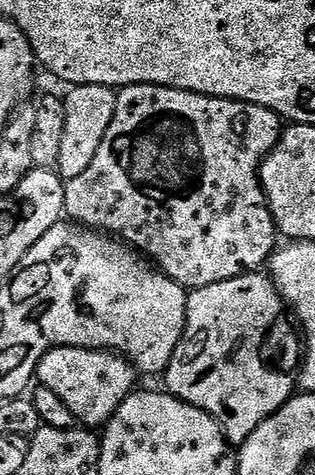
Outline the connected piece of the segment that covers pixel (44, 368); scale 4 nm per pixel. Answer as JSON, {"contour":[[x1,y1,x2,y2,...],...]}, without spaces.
{"contour":[[53,347,41,357,35,378,39,386,52,390,61,399,62,405,74,413,77,424,88,429,100,429,122,406,124,400,133,394,138,372,123,355,117,355,115,351]]}

